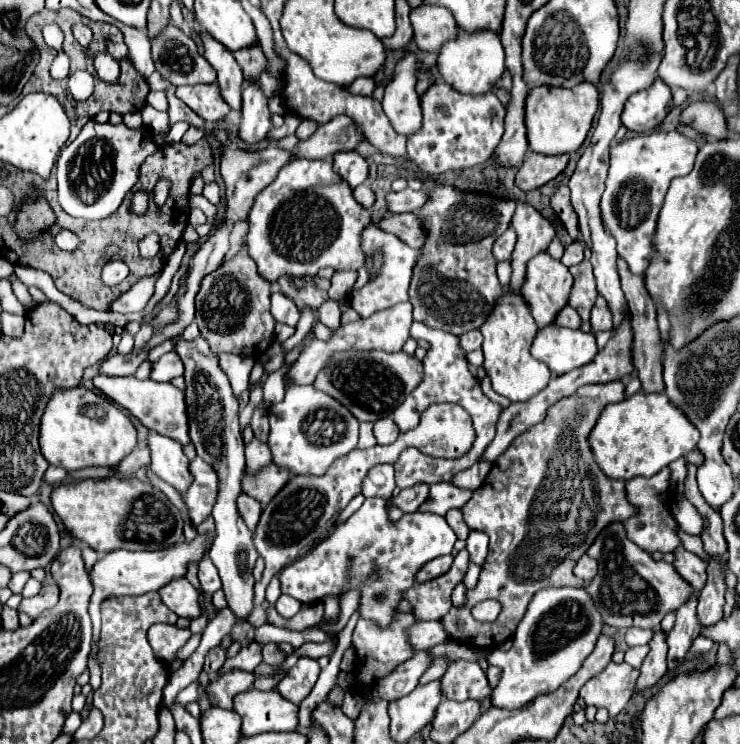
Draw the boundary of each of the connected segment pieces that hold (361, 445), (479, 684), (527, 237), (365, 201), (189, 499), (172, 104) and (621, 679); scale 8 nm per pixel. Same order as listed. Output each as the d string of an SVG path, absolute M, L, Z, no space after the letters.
M360 422L360 440L358 440L358 450L372 448L376 444L376 438L372 434L372 424L370 422Z
M456 660L448 666L446 674L440 678L442 682L442 694L450 700L484 700L490 698L492 688L488 684L486 672L476 664L468 660Z
M518 204L516 214L512 218L512 228L516 230L518 242L512 252L512 278L510 292L520 294L520 288L526 278L526 264L540 252L548 250L548 244L556 236L550 220L540 216L532 206Z
M362 184L354 190L354 198L364 206L364 208L372 208L374 202L376 202L376 196L372 192L372 188L368 184Z
M198 456L190 462L190 470L192 470L194 482L188 488L188 494L182 494L182 498L190 510L190 520L196 526L211 515L212 506L216 504L218 474L212 466L208 466L208 462L204 462Z
M174 86L166 88L164 92L166 92L166 98L168 98L168 122L170 122L170 126L176 124L176 122L188 122L188 124L194 124L194 126L198 126L198 128L204 128L204 120L198 118L188 106L184 106L184 104L176 98Z
M610 662L598 676L590 678L582 686L580 698L586 706L606 708L610 716L616 716L628 704L638 674L640 672L626 662Z

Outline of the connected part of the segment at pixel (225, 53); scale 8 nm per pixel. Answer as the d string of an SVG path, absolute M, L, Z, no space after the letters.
M204 30L200 32L200 40L204 46L204 58L212 64L212 68L218 72L218 86L228 102L230 108L240 110L240 90L242 90L242 70L238 62L234 60L232 52L224 48L216 38L206 34Z

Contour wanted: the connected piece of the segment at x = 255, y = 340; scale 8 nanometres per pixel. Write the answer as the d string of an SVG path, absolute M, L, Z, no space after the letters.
M244 246L234 256L234 260L224 262L220 270L214 270L212 274L208 274L208 278L204 278L204 282L200 284L200 294L196 296L196 322L202 336L208 338L216 354L258 356L270 348L274 338L274 324L276 324L270 314L270 284L256 274L256 264L252 262L252 258L248 258L248 252L244 250Z

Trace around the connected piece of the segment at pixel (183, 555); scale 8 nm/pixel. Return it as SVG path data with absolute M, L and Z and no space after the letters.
M198 534L194 540L186 542L176 542L168 548L162 550L154 550L154 552L128 552L128 550L114 550L112 554L106 554L102 560L96 562L90 580L94 584L94 594L90 599L90 617L93 627L93 637L91 643L91 653L89 655L88 670L90 672L89 684L93 691L97 690L101 685L101 668L97 660L98 640L101 633L101 614L100 603L106 596L138 596L138 594L146 594L152 590L160 590L162 586L166 586L172 580L184 578L188 572L188 564L192 562L200 562L206 552L212 546L212 538L208 534Z

